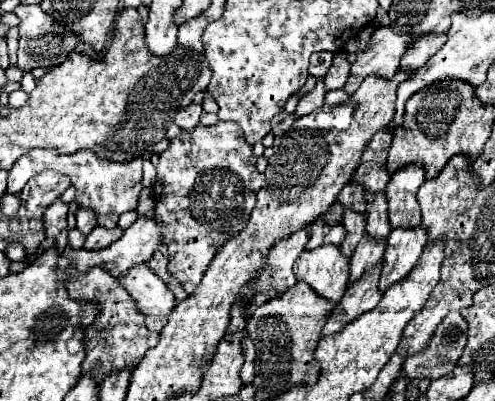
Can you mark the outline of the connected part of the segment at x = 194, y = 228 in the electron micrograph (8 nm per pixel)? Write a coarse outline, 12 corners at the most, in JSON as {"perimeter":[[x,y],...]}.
{"perimeter":[[241,129],[173,137],[153,195],[187,293],[243,231],[263,173]]}

